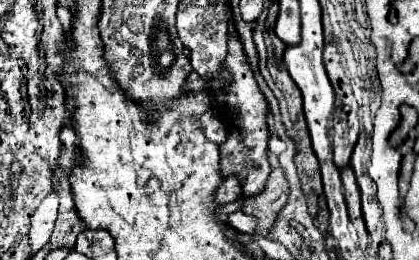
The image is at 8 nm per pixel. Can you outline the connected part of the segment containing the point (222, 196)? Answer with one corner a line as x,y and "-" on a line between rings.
227,179
215,191
215,201
217,203
231,203
231,201
235,201
235,197
239,197
239,183
235,179

